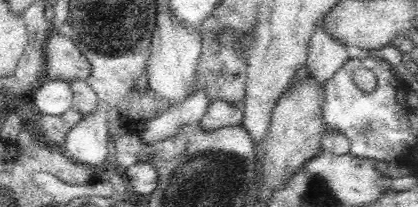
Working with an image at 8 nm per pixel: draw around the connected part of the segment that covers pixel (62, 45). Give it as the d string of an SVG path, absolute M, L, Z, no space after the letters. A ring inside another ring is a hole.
M52 30L44 52L44 79L87 80L92 73L92 66L68 36Z

